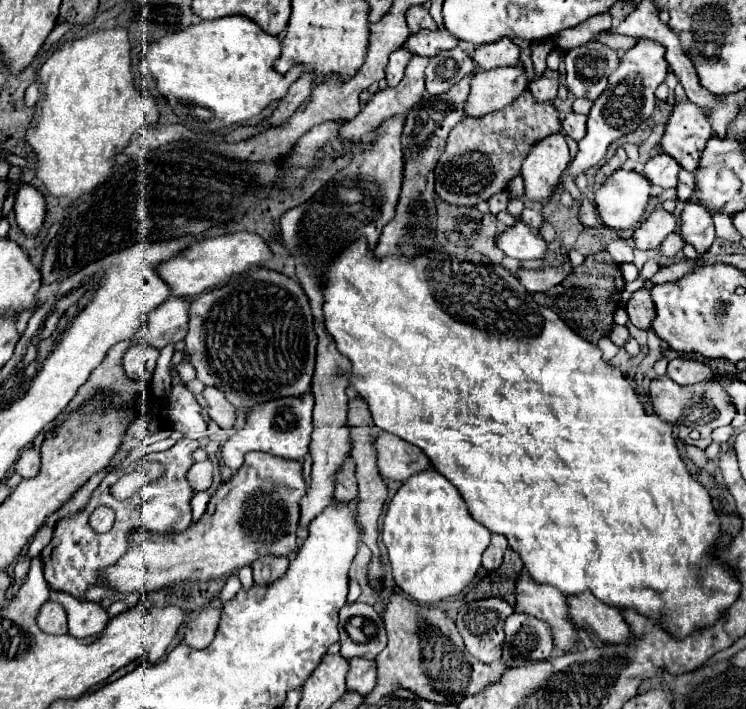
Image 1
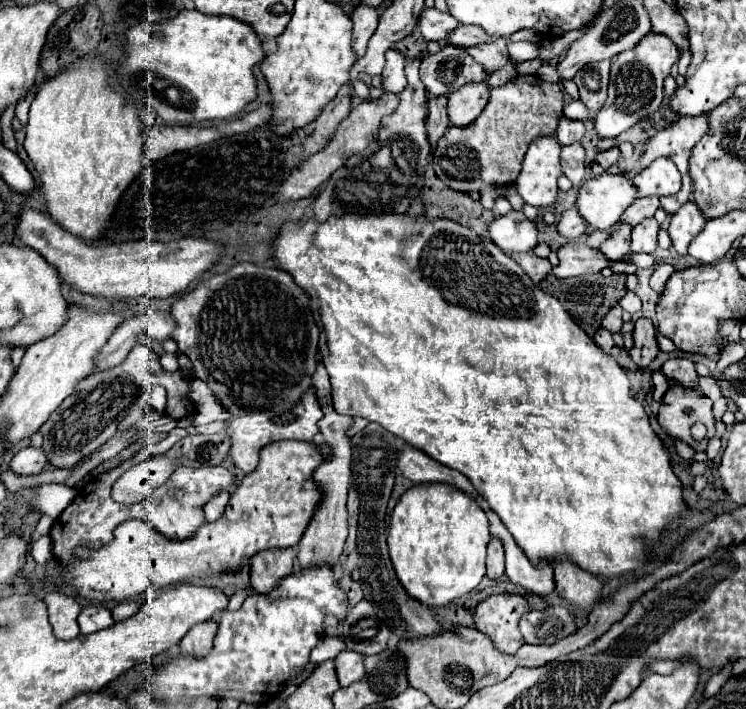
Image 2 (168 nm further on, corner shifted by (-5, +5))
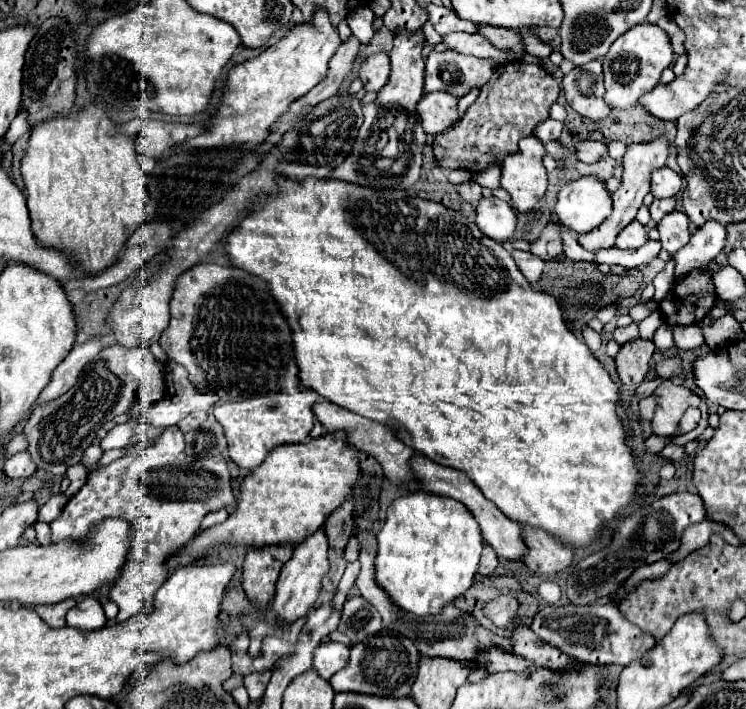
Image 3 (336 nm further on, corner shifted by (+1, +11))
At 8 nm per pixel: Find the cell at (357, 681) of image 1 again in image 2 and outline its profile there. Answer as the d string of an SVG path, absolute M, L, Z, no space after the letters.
M343 651L335 657L335 673L341 687L347 687L355 681L361 681L365 677L363 667L363 655L357 655L353 651Z

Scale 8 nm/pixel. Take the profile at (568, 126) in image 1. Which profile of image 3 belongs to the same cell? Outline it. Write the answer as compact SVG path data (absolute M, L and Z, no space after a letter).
M547 119L543 121L541 125L537 125L535 129L535 135L545 143L545 141L551 141L551 139L559 139L561 131L563 131L563 121L555 121L555 119Z

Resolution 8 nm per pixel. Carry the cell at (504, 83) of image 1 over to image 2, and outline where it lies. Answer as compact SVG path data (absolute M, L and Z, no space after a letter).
M471 83L447 97L447 117L451 127L467 127L489 99L487 83Z

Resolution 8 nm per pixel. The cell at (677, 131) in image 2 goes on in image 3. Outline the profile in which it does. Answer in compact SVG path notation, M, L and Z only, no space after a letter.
M661 135L661 137L657 137L653 141L647 141L647 143L631 143L627 147L627 153L623 157L623 183L613 193L613 215L609 219L605 219L597 229L593 229L593 231L589 231L585 235L579 235L579 243L587 251L597 251L601 247L613 247L615 245L617 233L621 233L627 227L627 223L631 223L635 219L637 209L643 203L645 193L649 193L649 183L647 183L649 173L653 169L665 165L665 161L669 157L669 149L671 149L671 143L669 143L667 135Z

